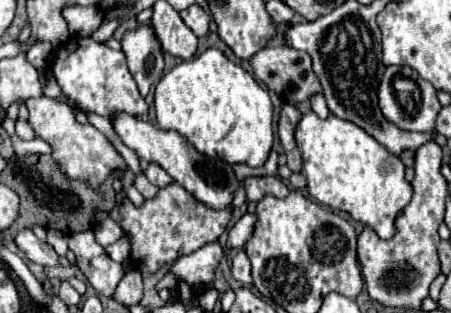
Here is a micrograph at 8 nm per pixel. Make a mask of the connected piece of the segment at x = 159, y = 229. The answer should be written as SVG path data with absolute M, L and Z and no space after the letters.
M271 151L269 159L263 167L251 169L249 165L235 165L233 171L235 171L235 177L239 181L239 187L235 191L233 203L225 209L219 209L219 211L197 201L179 183L171 183L171 185L159 189L157 197L145 201L145 205L141 209L137 209L129 199L125 199L119 207L119 213L121 213L121 227L129 235L131 245L133 245L131 255L139 261L145 261L147 271L155 273L161 265L165 265L165 263L181 257L181 255L189 255L189 253L197 251L199 247L203 247L207 243L217 241L219 235L227 229L227 223L231 219L233 209L247 201L245 189L243 189L243 179L257 177L257 175L277 175L277 153Z

